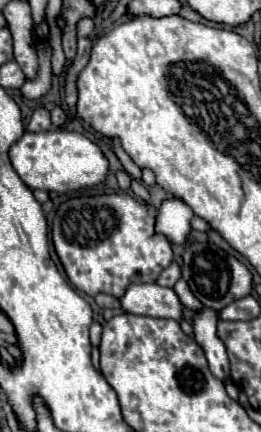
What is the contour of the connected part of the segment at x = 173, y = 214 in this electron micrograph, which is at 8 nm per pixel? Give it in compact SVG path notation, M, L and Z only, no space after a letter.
M177 198L165 200L159 208L155 230L159 234L165 234L171 242L183 244L191 230L191 226L189 226L191 218L193 218L193 212L185 202L181 202Z

